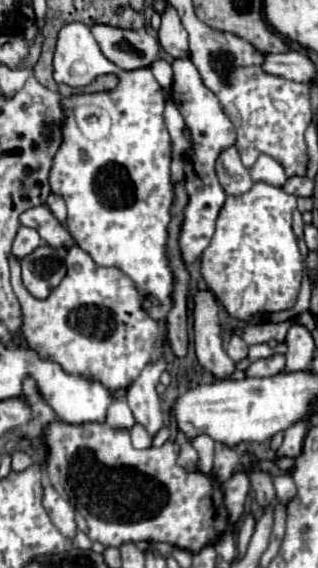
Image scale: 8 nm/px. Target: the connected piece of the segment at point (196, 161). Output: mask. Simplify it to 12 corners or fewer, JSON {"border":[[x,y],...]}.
{"border":[[188,58],[172,62],[172,100],[190,132],[184,264],[210,244],[226,194],[214,164],[236,128]]}

